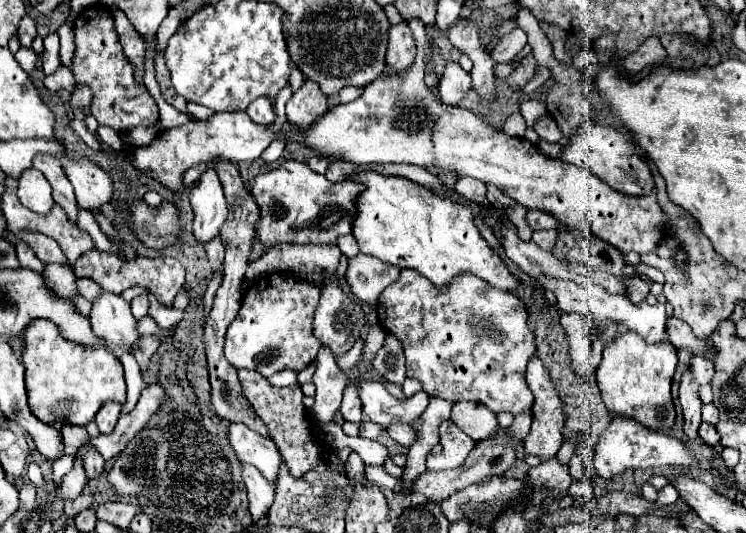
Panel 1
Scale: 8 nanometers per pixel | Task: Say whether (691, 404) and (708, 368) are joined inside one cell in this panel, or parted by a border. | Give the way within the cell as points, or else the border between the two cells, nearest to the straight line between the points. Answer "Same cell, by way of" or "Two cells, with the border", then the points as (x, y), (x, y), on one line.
Two cells, with the border (689, 365), (690, 369), (692, 369), (692, 373), (695, 377), (695, 380), (700, 384), (700, 386)

